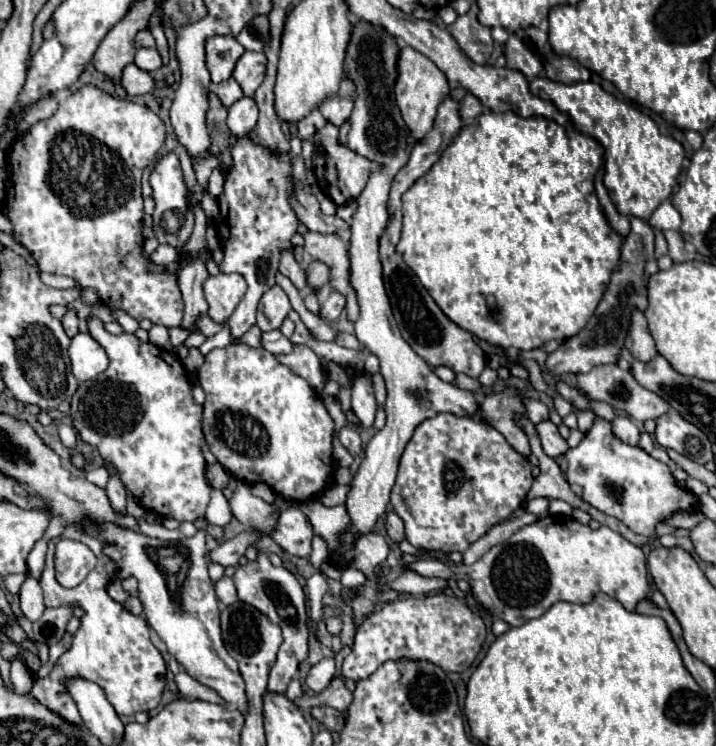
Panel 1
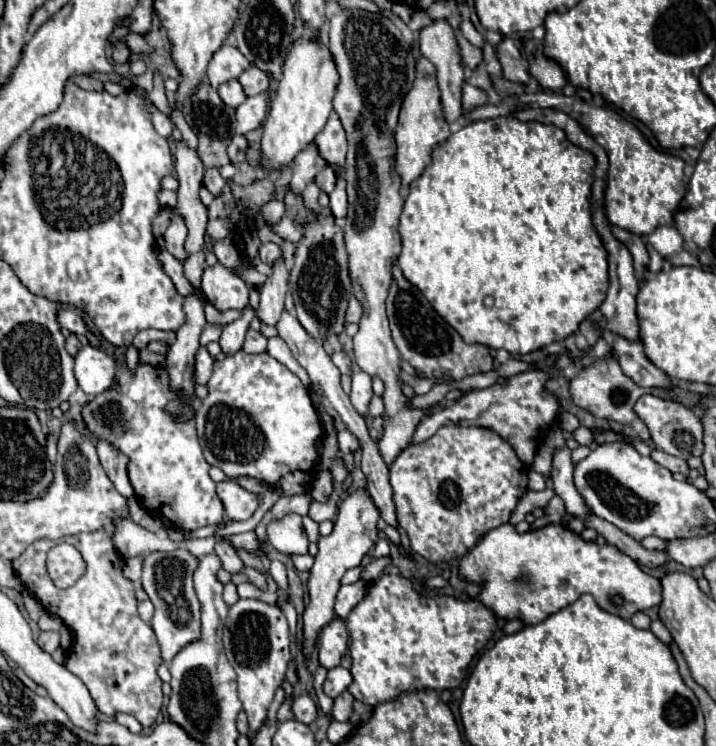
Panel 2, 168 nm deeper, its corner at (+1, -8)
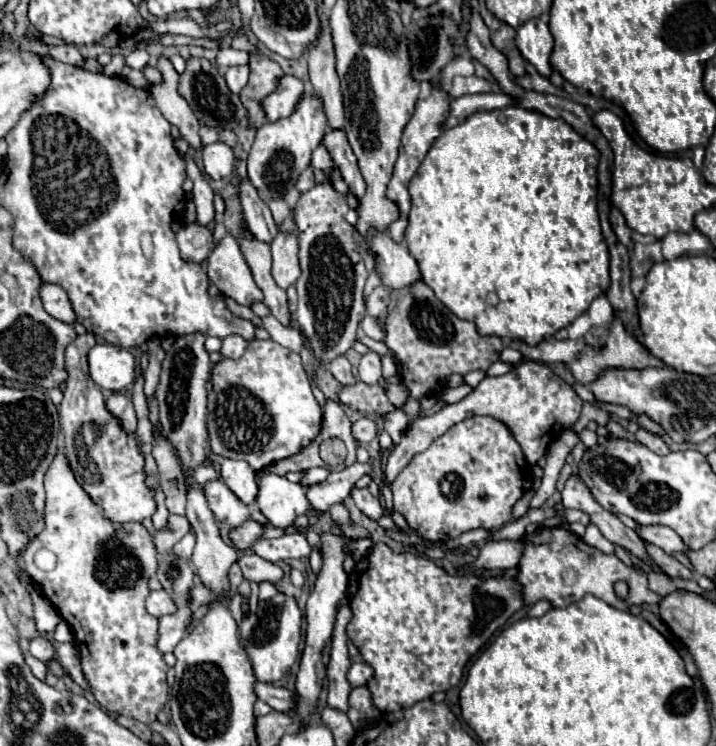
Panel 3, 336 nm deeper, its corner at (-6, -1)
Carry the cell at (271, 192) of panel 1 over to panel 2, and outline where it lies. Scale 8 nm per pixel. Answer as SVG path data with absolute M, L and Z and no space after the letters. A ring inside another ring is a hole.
M247 306L247 308L243 308L243 316L239 320L225 326L225 330L223 330L221 338L219 338L223 354L235 354L235 352L241 350L245 332L247 332L249 322L253 320L253 316L255 316L255 312L251 310L251 306Z

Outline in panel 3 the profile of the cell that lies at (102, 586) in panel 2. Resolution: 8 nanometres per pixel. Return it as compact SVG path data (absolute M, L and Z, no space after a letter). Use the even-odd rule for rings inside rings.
M58 455L58 457L54 459L54 463L50 465L50 469L48 469L48 473L46 473L44 485L46 485L46 523L44 523L42 535L38 535L38 539L34 539L34 541L28 545L26 553L24 553L26 573L28 573L30 579L34 581L36 589L38 589L46 599L50 599L50 603L56 607L56 611L62 615L62 619L72 627L76 647L80 649L80 665L84 667L84 677L86 677L86 681L90 683L90 688L92 693L94 693L94 697L96 697L96 701L102 705L103 709L108 709L110 713L116 711L116 713L120 713L120 715L138 719L138 721L142 721L142 723L154 723L154 721L158 719L158 713L164 709L164 705L166 705L166 701L168 701L168 685L166 685L168 665L164 663L164 655L162 655L162 653L158 651L158 647L156 647L156 641L158 641L158 619L152 617L152 615L146 611L146 607L144 607L144 599L146 599L146 595L150 593L150 589L148 589L148 579L156 573L156 567L158 567L158 563L156 563L156 549L154 549L154 545L152 545L150 533L144 529L142 523L122 523L122 525L118 525L118 523L106 521L106 519L102 517L102 513L98 511L98 505L94 505L94 503L88 499L88 495L82 491L82 487L76 483L76 479L74 479L74 475L72 475L72 471L70 471L70 467L68 467L64 455ZM38 549L48 549L48 551L52 551L52 553L56 555L56 567L54 567L52 571L42 571L42 569L36 567L34 555L36 555Z

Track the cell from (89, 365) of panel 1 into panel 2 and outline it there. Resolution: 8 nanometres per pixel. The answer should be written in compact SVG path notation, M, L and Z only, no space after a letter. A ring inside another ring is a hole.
M91 344L83 346L75 356L75 378L79 388L89 396L109 390L115 384L115 370L115 360Z

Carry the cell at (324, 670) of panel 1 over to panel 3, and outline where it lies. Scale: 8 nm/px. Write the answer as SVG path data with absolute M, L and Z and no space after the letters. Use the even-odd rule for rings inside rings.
M352 663L350 671L348 671L348 679L352 687L360 687L366 685L366 681L372 677L372 667L368 667L366 663Z

